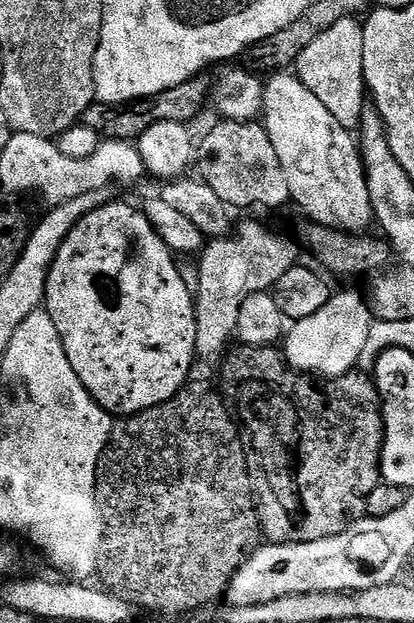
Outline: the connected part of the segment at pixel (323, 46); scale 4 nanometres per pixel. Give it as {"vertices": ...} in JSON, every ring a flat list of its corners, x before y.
{"vertices":[[360,19,338,21,338,25,326,29,306,49,302,49,302,57,294,64,295,74,326,105,326,109,347,131,355,132,362,121,362,113,366,106,366,88,364,70,362,69,362,33,364,25]]}

